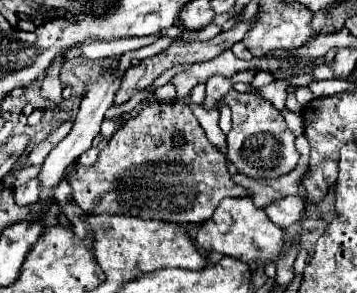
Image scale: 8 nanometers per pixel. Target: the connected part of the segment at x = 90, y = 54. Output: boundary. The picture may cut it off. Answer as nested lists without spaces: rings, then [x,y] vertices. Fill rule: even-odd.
[[[176,24],[171,28],[165,28],[159,32],[144,37],[131,37],[107,41],[84,42],[80,46],[82,55],[88,59],[96,60],[101,58],[115,58],[122,56],[128,51],[134,51],[144,46],[155,43],[158,39],[168,36],[173,40],[180,37],[187,28],[179,28]]]

